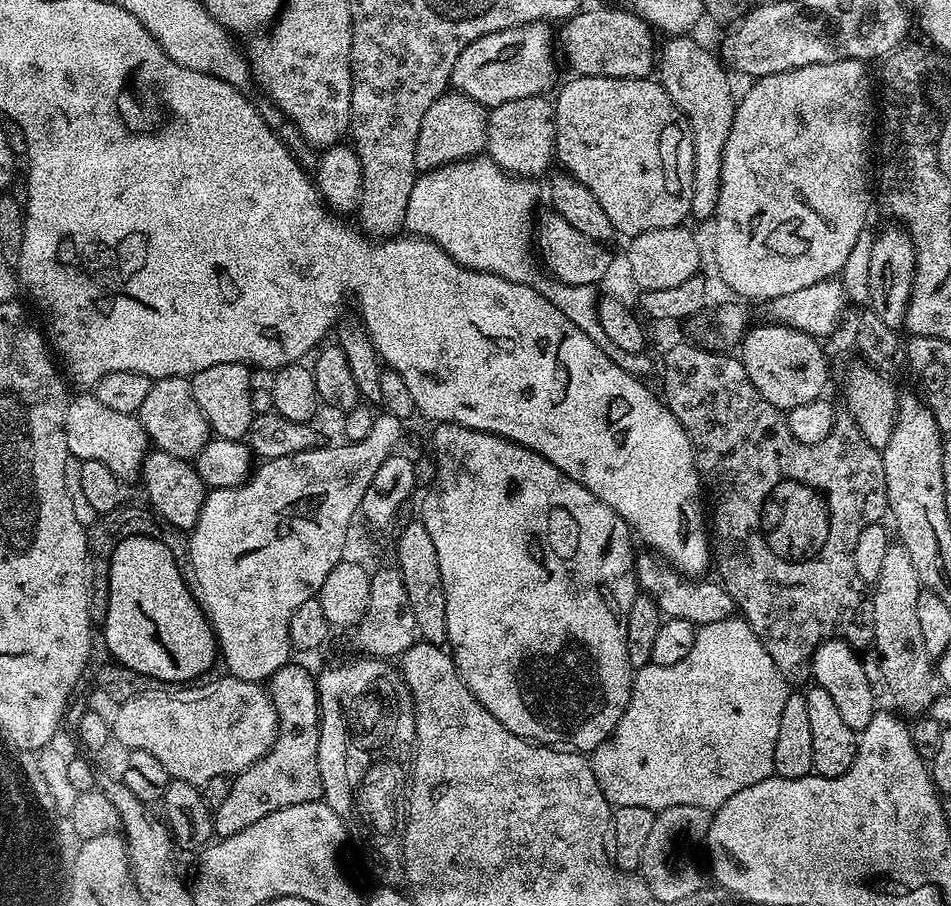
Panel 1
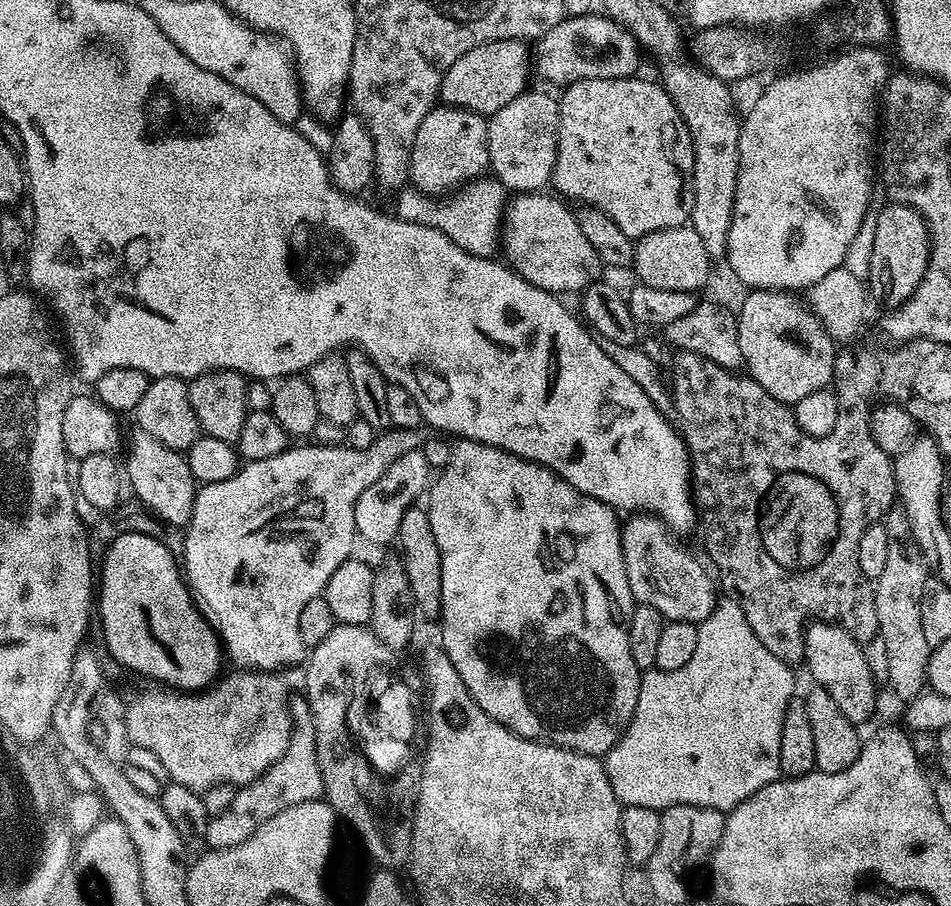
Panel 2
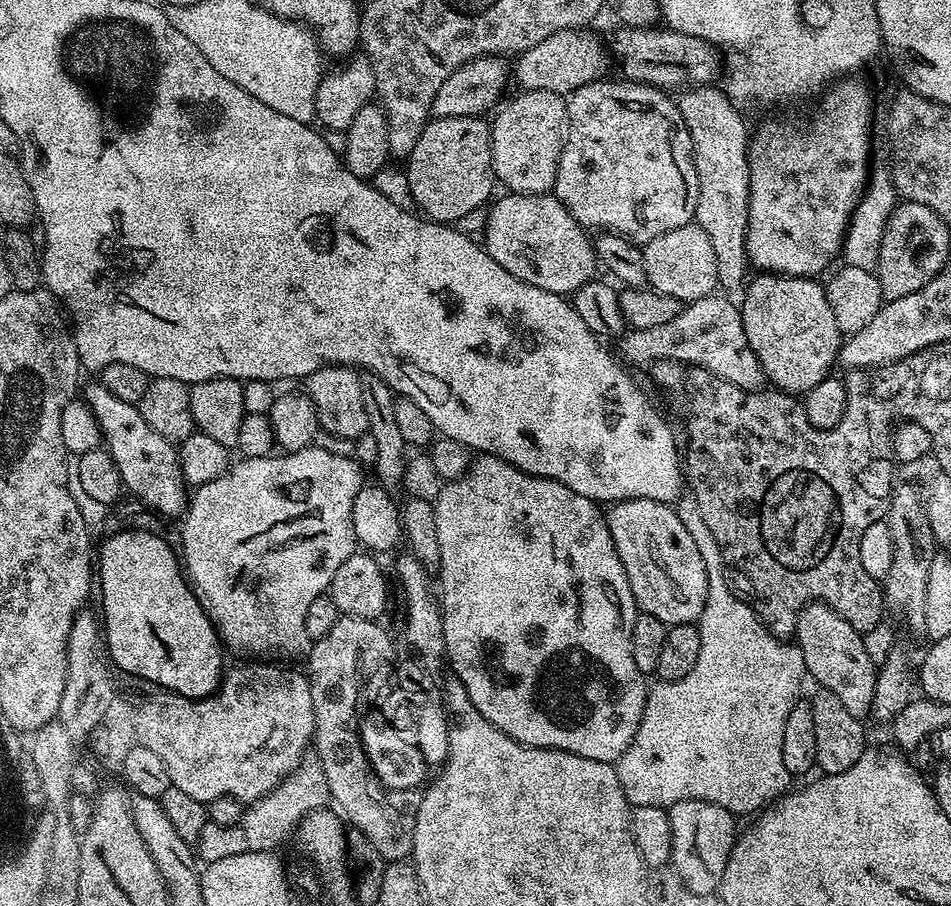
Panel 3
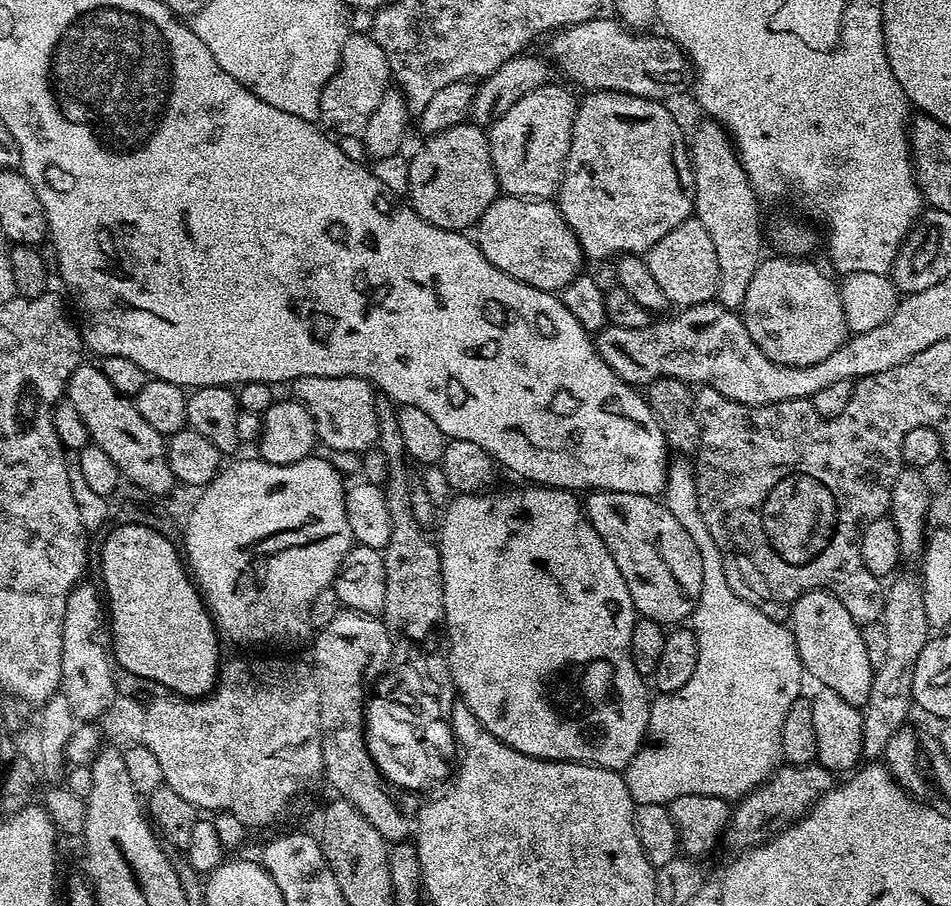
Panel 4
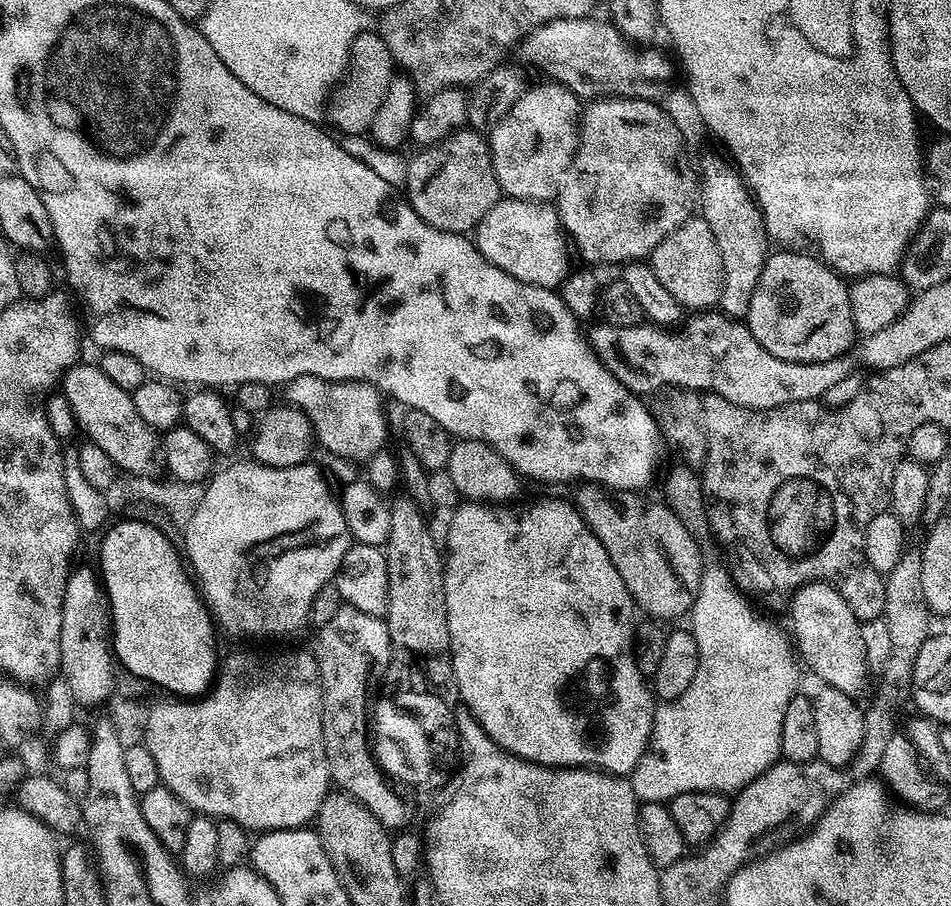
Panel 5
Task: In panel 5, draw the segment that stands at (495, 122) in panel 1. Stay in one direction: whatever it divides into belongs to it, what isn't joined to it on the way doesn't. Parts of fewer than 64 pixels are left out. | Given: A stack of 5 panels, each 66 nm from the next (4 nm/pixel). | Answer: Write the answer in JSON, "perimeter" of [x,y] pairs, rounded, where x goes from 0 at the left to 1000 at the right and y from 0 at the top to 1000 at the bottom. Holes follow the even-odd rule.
{"perimeter":[[[568,91],[565,97],[556,96],[536,117],[536,121],[528,129],[515,146],[517,164],[517,182],[519,192],[526,202],[526,211],[531,217],[540,221],[584,222],[589,202],[593,199],[599,179],[606,173],[606,163],[610,160],[610,138],[612,136],[612,110],[605,106],[598,97],[590,93]]]}

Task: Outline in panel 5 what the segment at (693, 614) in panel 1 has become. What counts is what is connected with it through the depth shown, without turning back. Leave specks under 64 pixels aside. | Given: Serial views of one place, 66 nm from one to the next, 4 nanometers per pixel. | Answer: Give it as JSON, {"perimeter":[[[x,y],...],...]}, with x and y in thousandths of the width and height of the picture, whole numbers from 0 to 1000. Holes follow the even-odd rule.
{"perimeter":[[[610,532],[599,546],[616,581],[637,603],[637,611],[641,611],[641,620],[646,620],[646,629],[658,642],[658,651],[665,658],[668,670],[682,675],[682,681],[691,685],[707,684],[710,680],[722,681],[728,674],[728,666],[732,663],[736,632],[742,627],[736,619],[736,605],[727,587],[719,581],[720,575],[701,555],[693,556],[690,552],[680,552],[677,545],[668,543],[650,543],[630,534]]]}

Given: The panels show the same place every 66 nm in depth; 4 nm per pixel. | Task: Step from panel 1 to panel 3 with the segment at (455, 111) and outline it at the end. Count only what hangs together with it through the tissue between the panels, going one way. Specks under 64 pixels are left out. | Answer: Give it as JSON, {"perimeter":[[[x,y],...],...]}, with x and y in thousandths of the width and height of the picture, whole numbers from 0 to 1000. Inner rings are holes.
{"perimeter":[[[451,131],[444,148],[440,148],[440,157],[435,157],[435,166],[427,173],[427,181],[434,226],[460,247],[478,248],[518,220],[517,143],[512,131]]]}

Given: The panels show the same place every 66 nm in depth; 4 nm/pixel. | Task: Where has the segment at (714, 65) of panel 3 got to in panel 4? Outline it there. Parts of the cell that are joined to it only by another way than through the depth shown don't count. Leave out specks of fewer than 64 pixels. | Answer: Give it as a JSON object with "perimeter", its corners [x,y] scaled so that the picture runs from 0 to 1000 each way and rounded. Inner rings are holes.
{"perimeter":[[[624,20],[612,24],[611,26],[601,26],[598,31],[591,31],[581,36],[579,36],[578,43],[580,44],[576,49],[575,61],[578,63],[579,70],[585,71],[607,93],[608,96],[614,97],[618,102],[657,102],[658,104],[667,104],[668,106],[678,105],[679,97],[677,97],[677,88],[687,88],[690,93],[715,93],[719,87],[725,87],[726,84],[726,72],[723,70],[723,63],[720,62],[719,56],[711,50],[708,44],[702,43],[701,39],[693,38],[694,40],[681,40],[686,38],[674,38],[672,34],[657,31],[655,26],[652,25],[651,21],[642,20],[644,22],[631,22],[632,20]]]}

